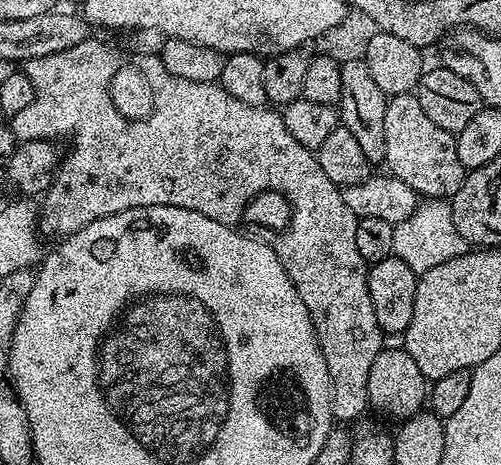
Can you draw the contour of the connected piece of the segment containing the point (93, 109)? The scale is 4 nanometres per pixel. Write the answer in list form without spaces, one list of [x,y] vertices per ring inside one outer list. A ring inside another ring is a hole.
[[[95,36],[63,52],[31,58],[22,63],[21,70],[27,73],[35,89],[23,118],[36,122],[35,127],[24,128],[22,137],[71,138],[71,151],[62,155],[41,198],[40,235],[62,240],[85,228],[85,224],[93,224],[93,220],[138,206],[189,208],[209,216],[209,220],[217,220],[217,224],[238,227],[252,198],[267,191],[279,193],[291,207],[290,221],[279,231],[260,229],[257,237],[277,252],[281,268],[289,272],[289,280],[297,288],[297,296],[305,300],[329,368],[332,419],[339,424],[362,419],[369,410],[369,370],[377,354],[384,350],[384,333],[377,324],[377,316],[373,316],[373,300],[369,300],[369,263],[361,260],[361,251],[357,249],[359,219],[349,212],[349,204],[343,202],[342,189],[325,176],[316,151],[305,148],[285,128],[282,113],[267,106],[245,104],[213,82],[181,80],[154,53],[130,54],[107,42],[98,42]]]

